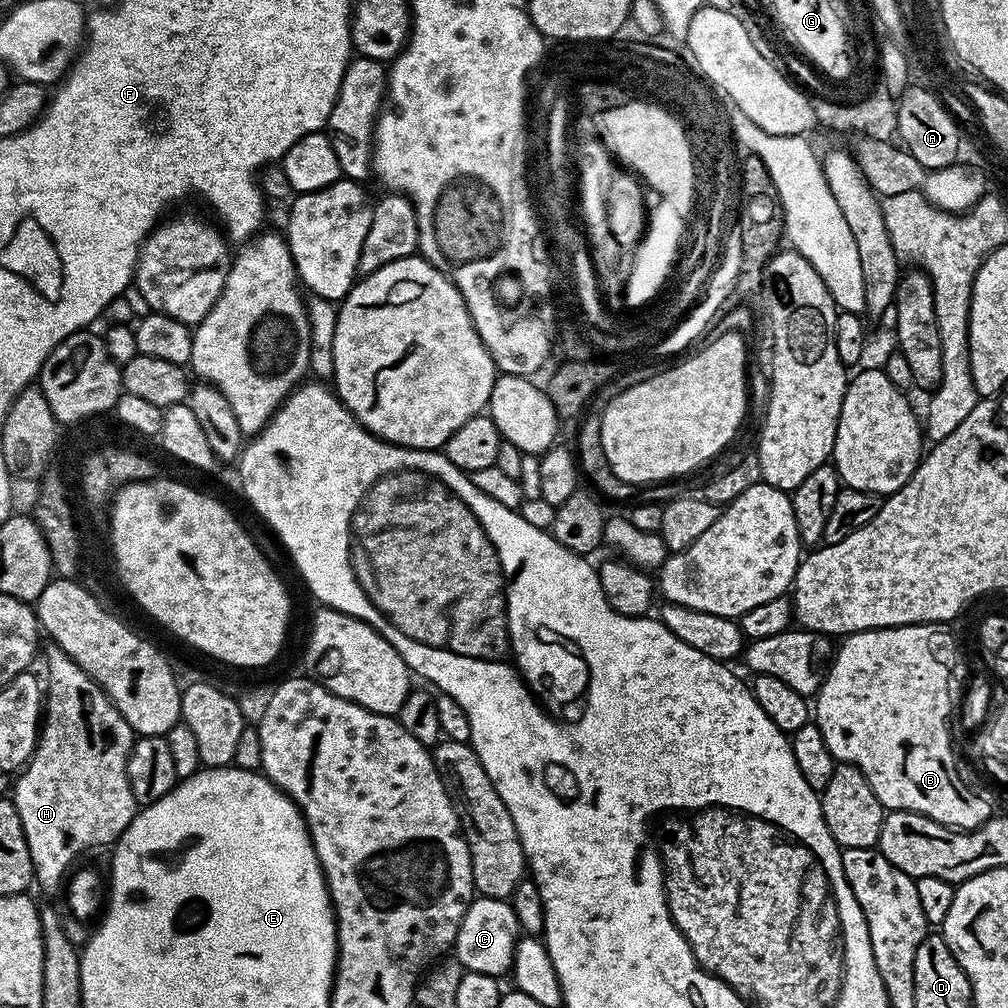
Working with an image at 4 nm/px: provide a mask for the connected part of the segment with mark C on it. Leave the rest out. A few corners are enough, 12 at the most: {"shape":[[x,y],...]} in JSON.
{"shape":[[477,895],[454,956],[467,971],[511,973],[518,925],[508,900]]}

